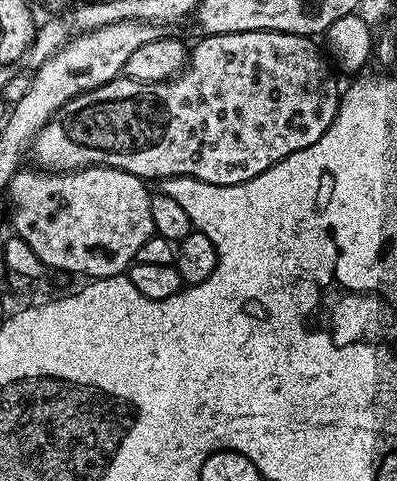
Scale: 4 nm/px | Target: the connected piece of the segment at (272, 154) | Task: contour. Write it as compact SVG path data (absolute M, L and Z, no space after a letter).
M270 29L221 33L211 37L202 35L197 39L199 41L189 50L186 68L178 76L171 77L169 81L137 81L131 77L119 75L106 85L96 87L92 91L82 93L78 97L73 97L68 103L64 103L62 110L54 114L50 122L38 132L38 138L34 140L32 146L33 164L48 173L72 173L75 169L87 169L90 165L103 165L109 169L128 171L143 179L195 177L204 183L213 185L235 185L260 175L260 171L268 171L268 167L272 167L276 163L280 163L280 159L292 155L292 151L300 151L304 147L316 143L320 139L320 135L324 135L324 131L328 131L328 127L334 122L334 116L338 113L340 85L338 89L337 79L330 74L331 62L324 56L319 42L318 45L316 43L317 40L301 37L295 33L273 33Z

